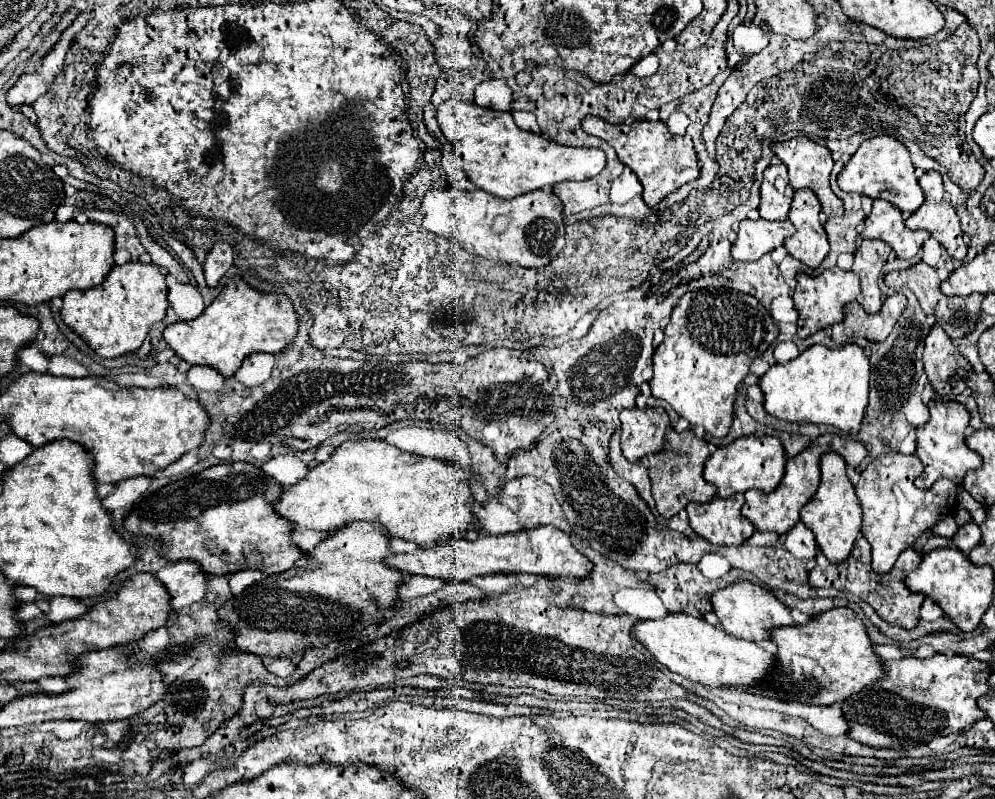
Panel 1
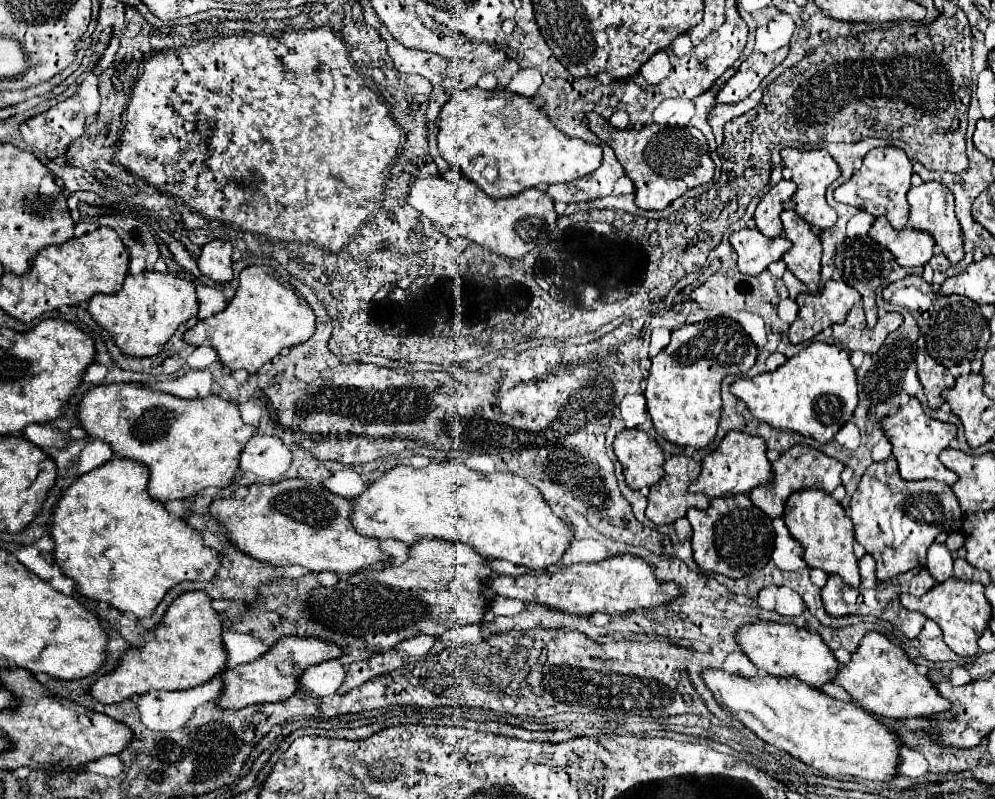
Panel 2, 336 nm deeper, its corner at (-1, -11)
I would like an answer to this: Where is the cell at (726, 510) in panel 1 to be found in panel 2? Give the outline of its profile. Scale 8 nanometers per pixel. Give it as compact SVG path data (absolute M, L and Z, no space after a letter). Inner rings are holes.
M748 495L716 497L710 501L708 509L690 509L686 517L694 531L692 549L694 561L700 569L722 573L730 579L740 579L744 575L750 575L754 569L762 569L770 561L776 537L772 519L754 507Z

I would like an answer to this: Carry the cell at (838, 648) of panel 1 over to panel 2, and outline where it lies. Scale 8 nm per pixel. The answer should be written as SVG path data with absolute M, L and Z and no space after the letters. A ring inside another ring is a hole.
M876 631L862 637L858 651L852 653L852 661L838 671L834 683L844 687L852 701L864 707L868 713L888 719L932 717L952 707L948 699L936 691L934 683L926 675L918 673L916 663L906 655L904 649Z

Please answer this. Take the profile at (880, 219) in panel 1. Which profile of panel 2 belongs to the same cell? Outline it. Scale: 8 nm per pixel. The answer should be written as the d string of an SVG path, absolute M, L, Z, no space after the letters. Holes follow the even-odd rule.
M876 217L868 235L894 253L896 261L902 267L922 267L930 261L934 239L930 233L916 231L916 229L892 229L886 217Z

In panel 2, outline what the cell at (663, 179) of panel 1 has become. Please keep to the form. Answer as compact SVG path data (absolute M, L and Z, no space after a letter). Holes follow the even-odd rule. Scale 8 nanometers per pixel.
M586 113L586 119L590 131L614 149L626 175L632 179L636 187L636 205L640 209L666 209L688 189L704 185L714 177L714 163L708 155L708 143L704 135L692 125L666 129L652 123L636 131L616 129L598 113Z

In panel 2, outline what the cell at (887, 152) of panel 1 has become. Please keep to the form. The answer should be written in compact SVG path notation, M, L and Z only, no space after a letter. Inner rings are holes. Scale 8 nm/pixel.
M876 147L864 157L862 167L856 169L846 183L836 187L834 199L852 205L856 209L864 209L874 217L884 215L894 229L902 229L910 215L910 203L906 201L906 193L910 189L910 175L912 175L912 161L902 149Z

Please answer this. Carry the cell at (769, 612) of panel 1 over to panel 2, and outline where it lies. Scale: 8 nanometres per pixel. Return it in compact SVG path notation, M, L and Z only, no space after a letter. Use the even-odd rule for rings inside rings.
M758 621L746 625L738 633L738 645L760 673L774 677L796 677L814 689L822 689L822 685L830 683L840 669L840 663L834 659L830 647L820 635L810 633L808 629L798 629L792 623L782 625L774 621Z

